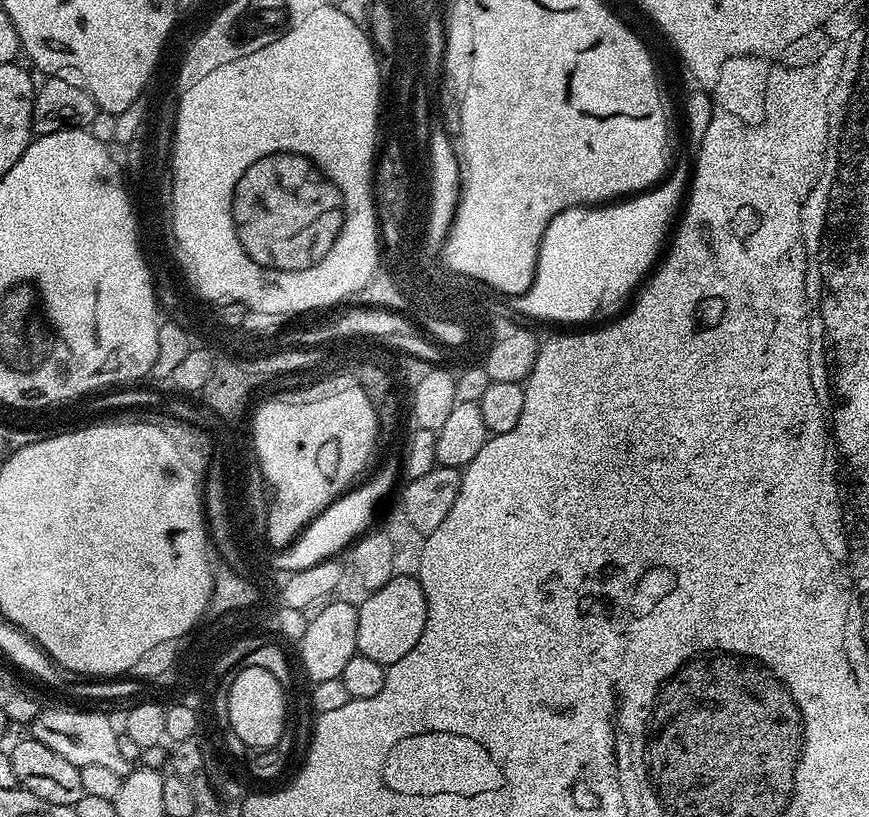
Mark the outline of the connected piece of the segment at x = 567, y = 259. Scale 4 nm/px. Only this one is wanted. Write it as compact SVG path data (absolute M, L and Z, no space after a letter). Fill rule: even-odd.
M674 168L671 169L672 177L670 172L667 179L651 190L603 206L571 208L555 216L540 243L536 276L532 279L532 285L521 296L515 297L517 310L524 316L533 316L536 320L561 320L564 324L572 324L568 326L576 326L579 325L576 324L579 320L590 319L603 306L607 296L617 296L618 299L627 301L637 291L641 281L653 271L665 247L666 237L673 227L674 217L685 199L689 173Z

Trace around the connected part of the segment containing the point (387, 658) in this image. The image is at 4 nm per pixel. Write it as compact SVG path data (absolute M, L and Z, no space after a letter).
M416 576L392 577L382 590L367 593L358 604L357 653L385 666L398 662L405 654L410 654L422 638L422 626L426 626L426 598Z

